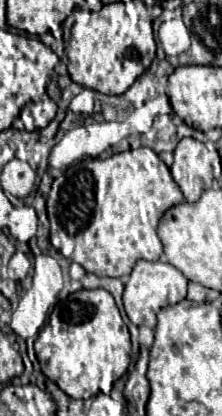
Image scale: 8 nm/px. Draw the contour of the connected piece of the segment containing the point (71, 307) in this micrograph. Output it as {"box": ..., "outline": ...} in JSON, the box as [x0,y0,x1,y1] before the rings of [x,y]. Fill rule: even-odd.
{"box":[36,288,130,398],"outline":[[[96,288],[96,290],[78,290],[70,294],[66,300],[60,300],[46,326],[36,338],[36,356],[40,362],[40,368],[44,376],[52,382],[56,382],[70,398],[92,398],[100,392],[110,394],[112,384],[122,378],[130,366],[130,332],[120,316],[120,310],[114,304],[114,298],[110,292]]]}

